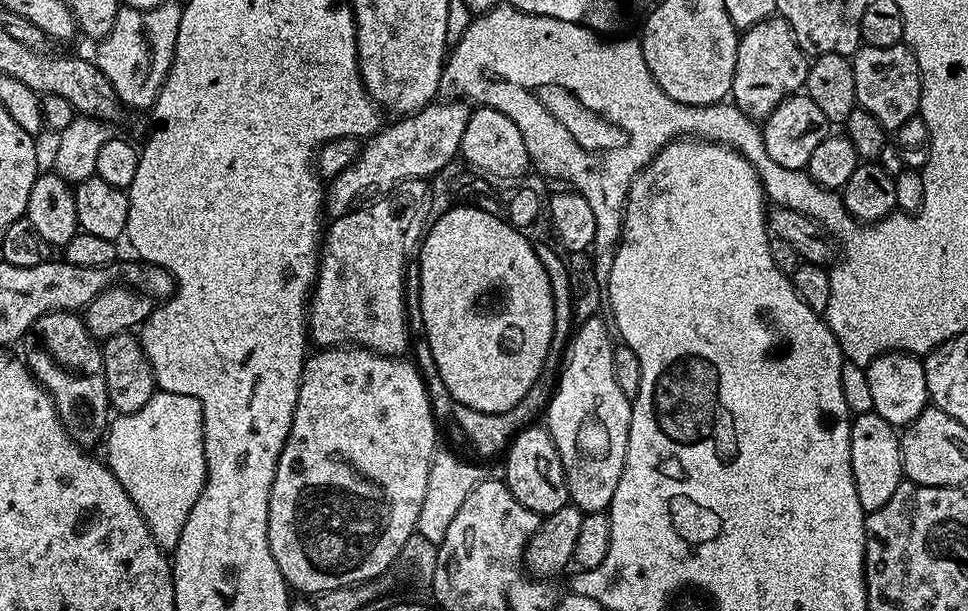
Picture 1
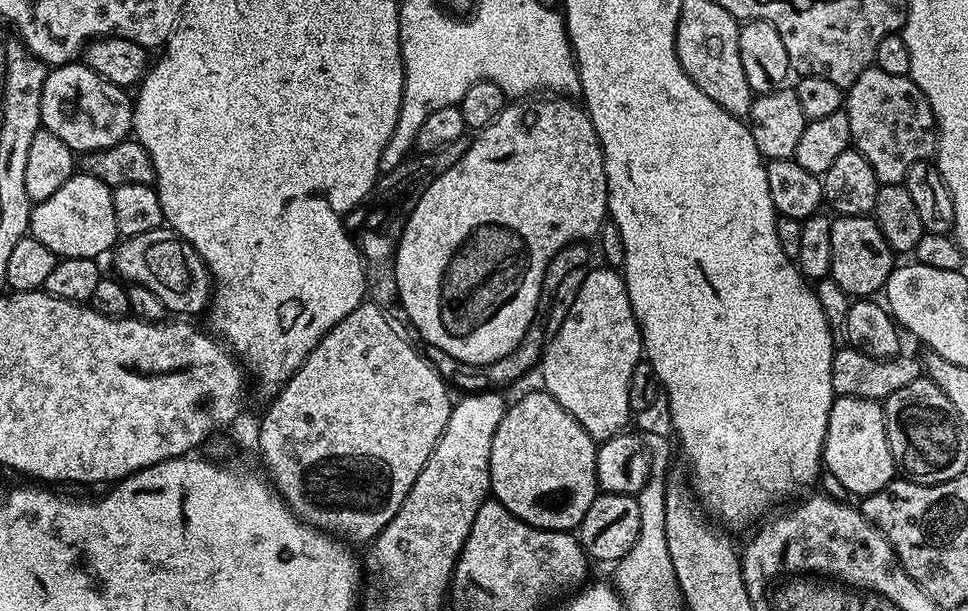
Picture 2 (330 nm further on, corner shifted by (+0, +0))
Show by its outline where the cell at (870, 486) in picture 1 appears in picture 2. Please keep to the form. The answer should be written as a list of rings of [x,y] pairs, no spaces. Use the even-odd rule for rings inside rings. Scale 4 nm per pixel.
[[[836,396],[833,399],[822,464],[826,472],[846,491],[853,492],[856,498],[874,494],[894,479],[898,469],[892,458],[881,401],[853,396]]]

